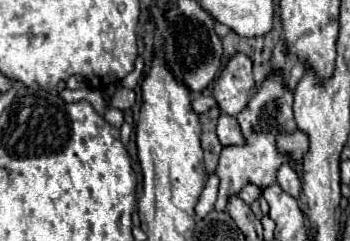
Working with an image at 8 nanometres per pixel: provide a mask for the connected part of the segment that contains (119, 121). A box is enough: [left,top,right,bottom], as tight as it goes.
[104,107,124,128]

